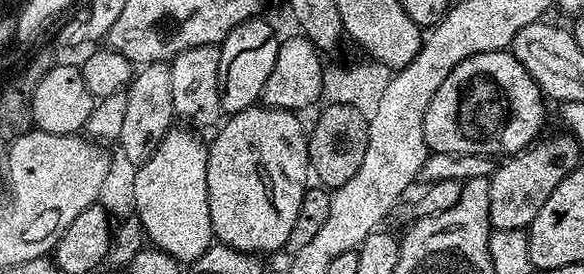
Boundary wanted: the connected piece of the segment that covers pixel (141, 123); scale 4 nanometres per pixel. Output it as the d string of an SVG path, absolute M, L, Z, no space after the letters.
M148 62L143 70L134 75L126 90L125 120L121 124L121 136L117 146L123 149L123 154L132 162L132 167L138 168L150 160L153 152L161 148L161 140L171 133L173 123L177 118L173 108L173 72L170 62Z

